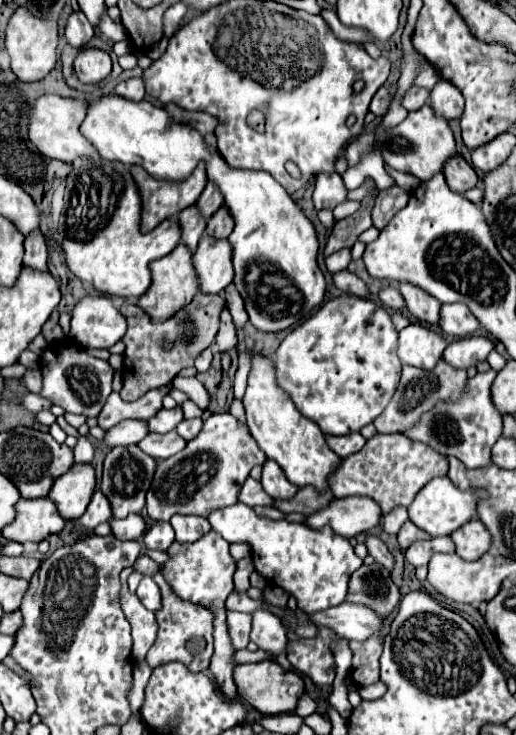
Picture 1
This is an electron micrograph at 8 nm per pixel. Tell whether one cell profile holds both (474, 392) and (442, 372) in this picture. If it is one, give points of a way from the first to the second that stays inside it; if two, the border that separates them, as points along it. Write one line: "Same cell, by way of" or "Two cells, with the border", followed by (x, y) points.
Two cells, with the border (402, 433), (405, 429), (413, 428), (417, 424), (419, 417), (429, 412), (439, 401), (457, 400), (461, 396), (463, 389), (465, 389), (468, 378)

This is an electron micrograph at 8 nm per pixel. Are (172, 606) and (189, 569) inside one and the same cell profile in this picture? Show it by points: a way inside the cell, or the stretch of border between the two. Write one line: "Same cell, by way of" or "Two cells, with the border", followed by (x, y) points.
Two cells, with the border (159, 571), (177, 597), (196, 605), (202, 605), (214, 613), (214, 655), (208, 670)

